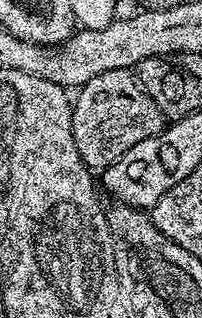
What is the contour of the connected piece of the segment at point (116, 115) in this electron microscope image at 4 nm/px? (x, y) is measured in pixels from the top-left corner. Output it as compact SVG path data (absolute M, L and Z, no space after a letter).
M110 70L98 74L84 86L78 87L71 108L71 127L77 152L92 172L102 172L113 165L122 154L129 152L141 140L154 138L165 128L165 115L139 84L131 70Z

